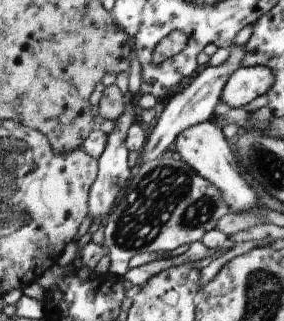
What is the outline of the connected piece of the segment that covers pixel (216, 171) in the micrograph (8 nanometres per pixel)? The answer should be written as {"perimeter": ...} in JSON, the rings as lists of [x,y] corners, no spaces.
{"perimeter":[[[207,120],[182,129],[180,134],[178,134],[178,136],[174,139],[171,149],[178,152],[180,160],[184,161],[186,165],[192,168],[192,170],[195,170],[198,176],[201,176],[205,181],[213,184],[215,188],[220,191],[223,201],[226,205],[228,205],[228,212],[233,213],[246,209],[260,209],[260,206],[262,206],[262,209],[264,208],[263,205],[260,205],[260,203],[256,201],[256,196],[254,195],[250,185],[246,182],[246,180],[241,178],[240,174],[238,174],[239,170],[237,162],[235,161],[233,145],[231,145],[224,135],[222,135],[221,128],[215,125],[212,120]]]}

